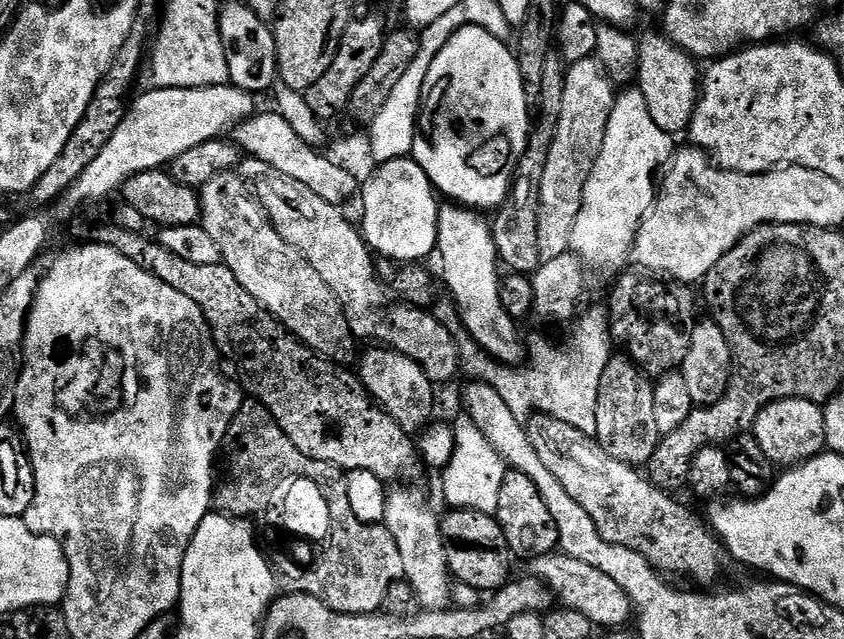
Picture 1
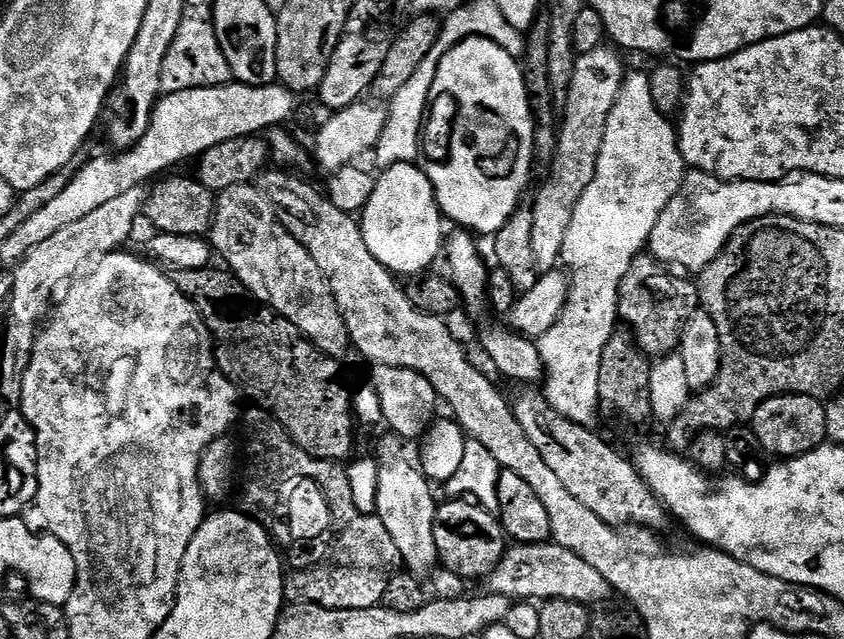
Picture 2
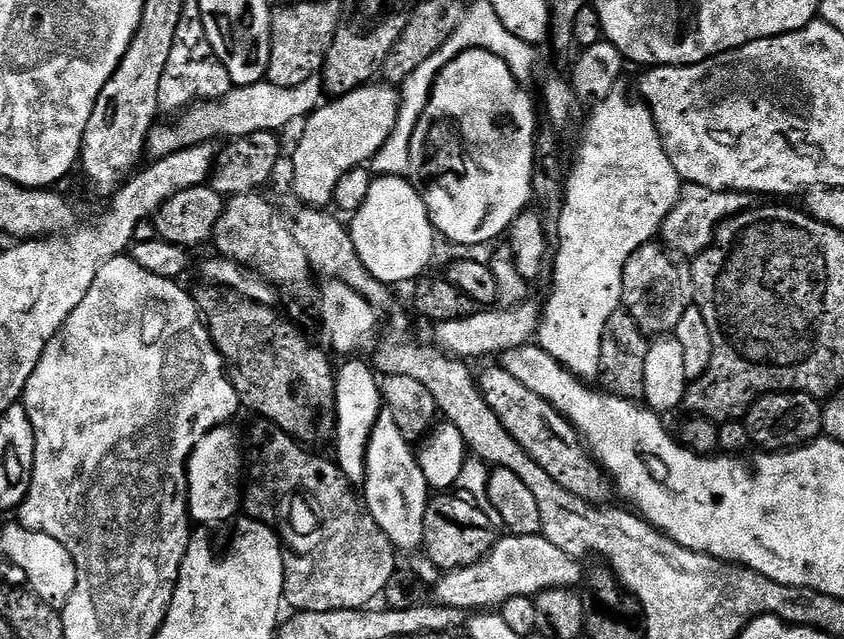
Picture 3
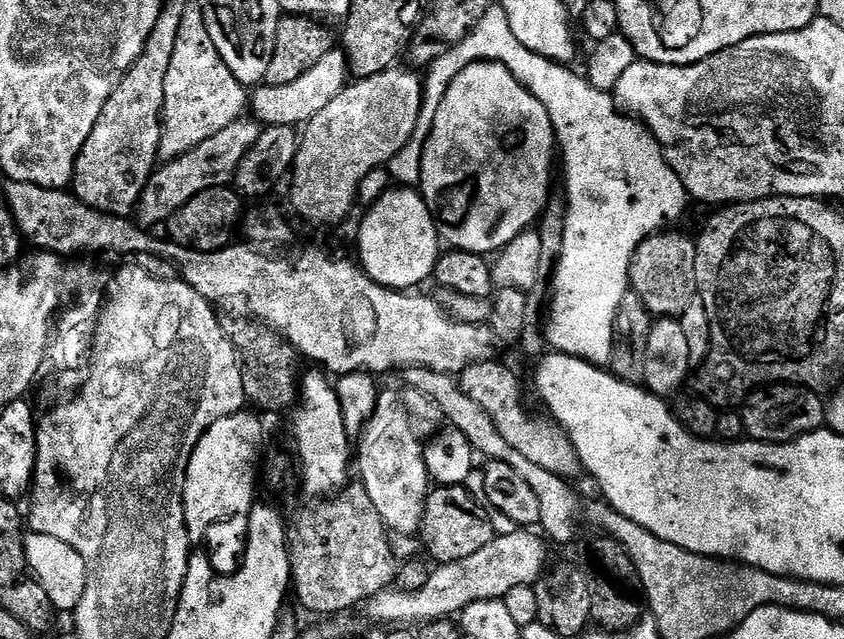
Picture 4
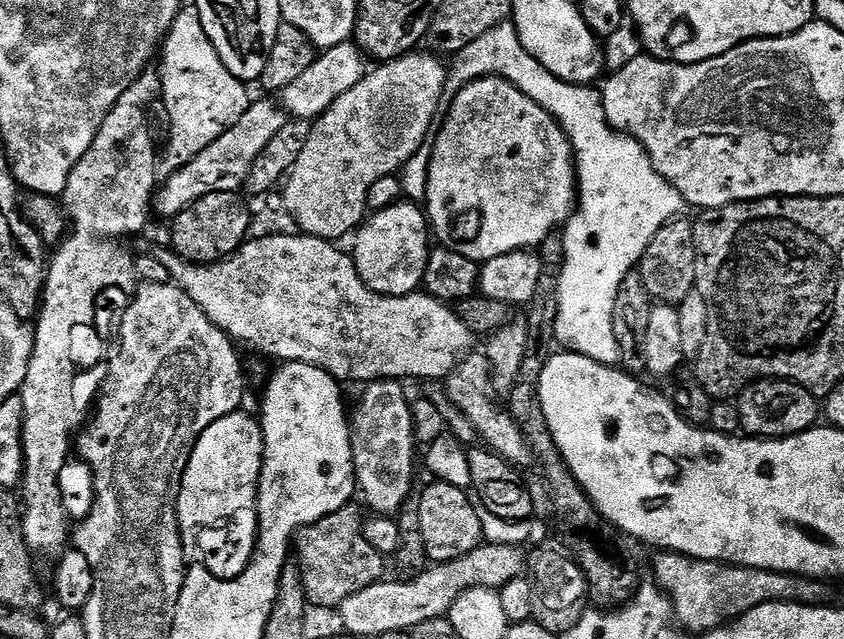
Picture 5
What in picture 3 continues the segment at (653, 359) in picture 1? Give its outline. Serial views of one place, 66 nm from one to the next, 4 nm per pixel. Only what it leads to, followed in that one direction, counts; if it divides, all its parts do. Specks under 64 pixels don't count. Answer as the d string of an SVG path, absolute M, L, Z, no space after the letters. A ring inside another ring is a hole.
M663 243L644 244L624 267L623 307L631 313L645 334L672 334L696 300L696 283L685 257L669 250Z

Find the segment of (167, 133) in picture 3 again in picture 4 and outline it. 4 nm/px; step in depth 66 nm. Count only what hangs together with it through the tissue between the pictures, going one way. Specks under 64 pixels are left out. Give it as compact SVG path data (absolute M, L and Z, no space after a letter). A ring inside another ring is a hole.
M333 50L326 54L326 58L322 58L322 62L318 62L318 66L310 66L310 70L306 70L298 82L290 82L290 86L264 84L257 87L250 96L251 115L264 126L303 126L328 103L334 102L349 80L348 59L343 51Z

